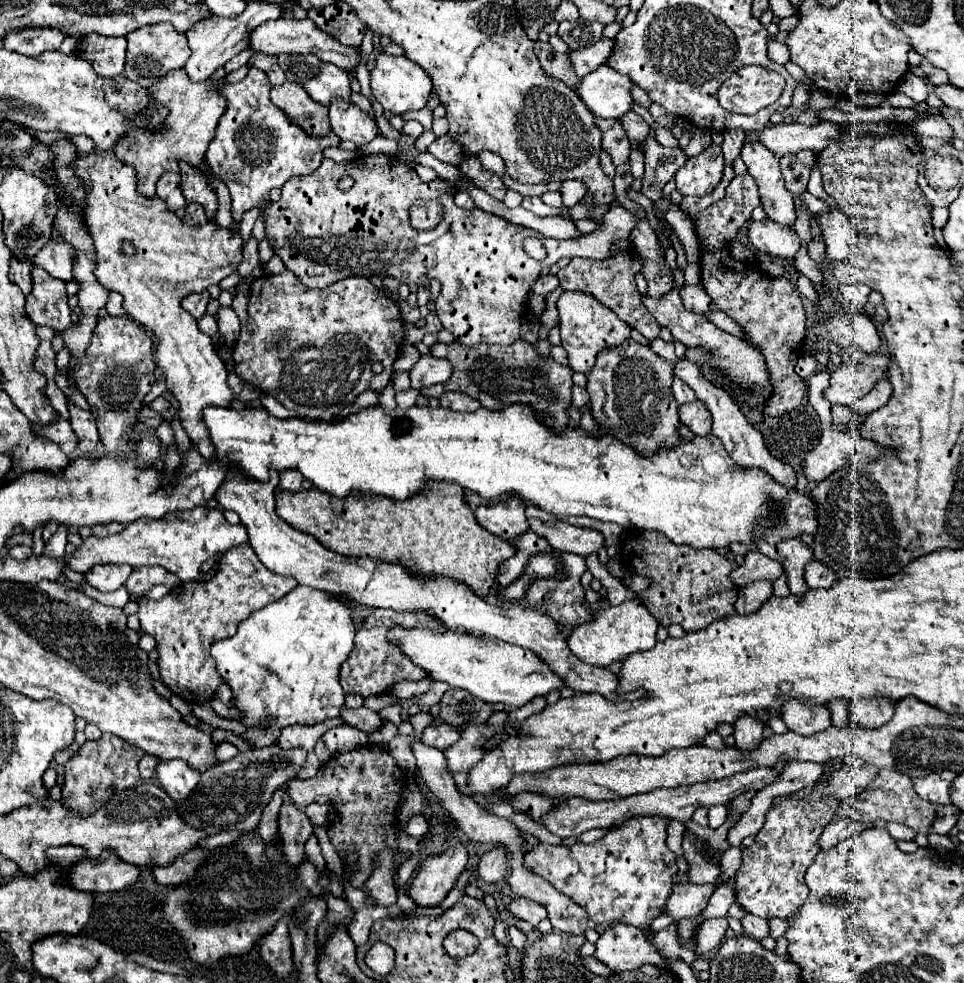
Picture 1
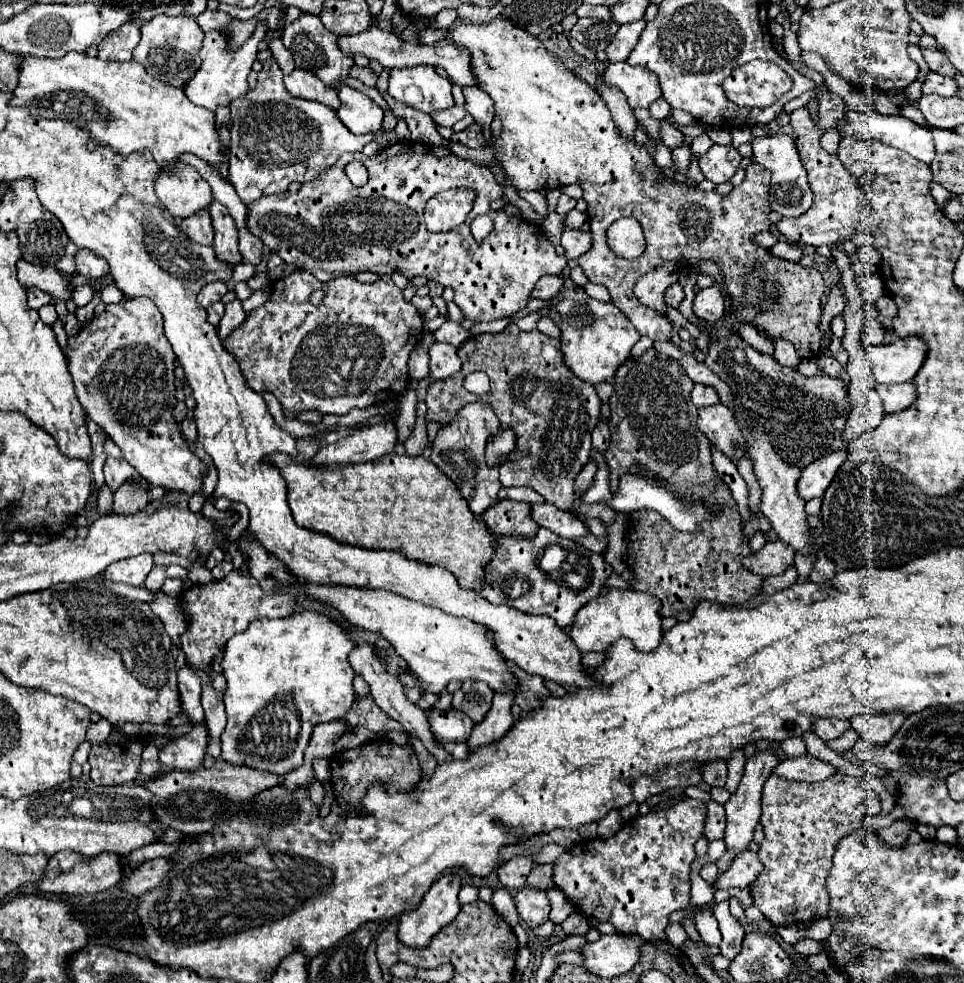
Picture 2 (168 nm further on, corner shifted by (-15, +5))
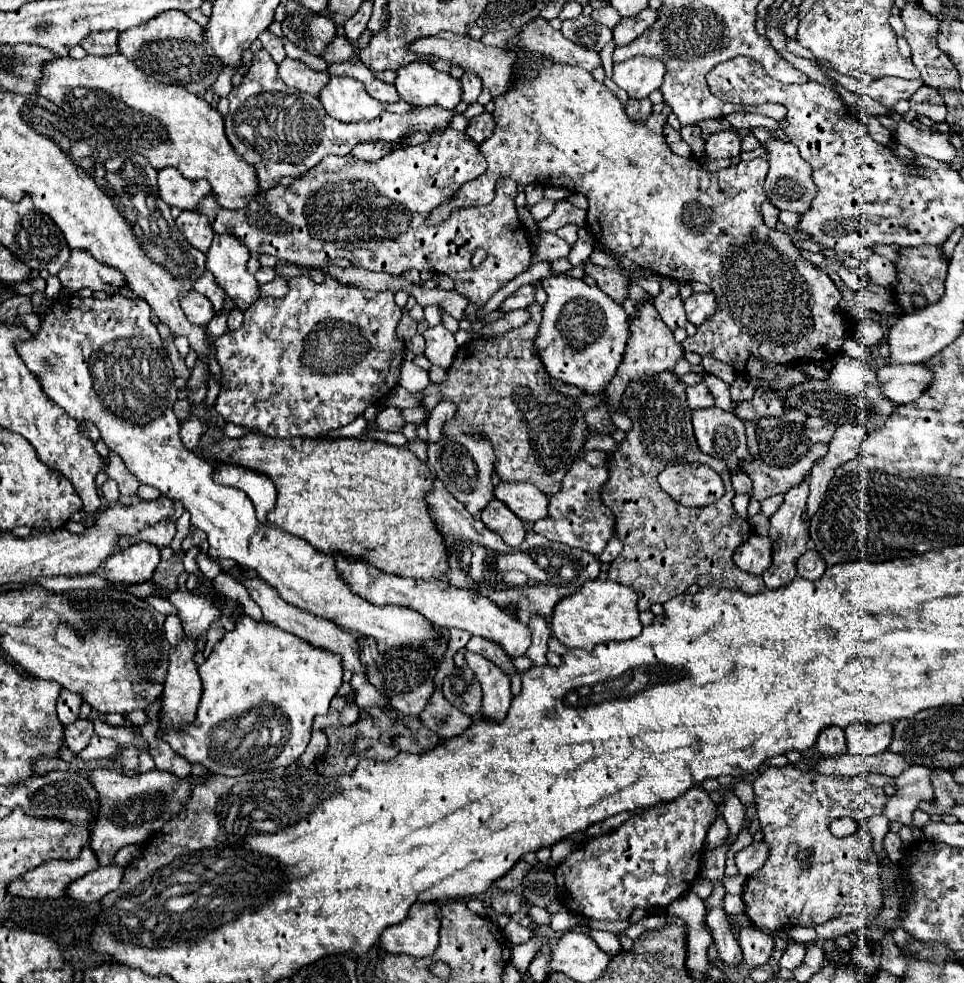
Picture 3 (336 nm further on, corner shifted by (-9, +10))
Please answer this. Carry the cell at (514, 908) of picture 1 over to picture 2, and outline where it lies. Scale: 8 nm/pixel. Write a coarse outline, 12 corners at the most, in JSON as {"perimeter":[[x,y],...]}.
{"perimeter":[[524,887],[514,895],[516,911],[532,929],[550,919],[546,891]]}

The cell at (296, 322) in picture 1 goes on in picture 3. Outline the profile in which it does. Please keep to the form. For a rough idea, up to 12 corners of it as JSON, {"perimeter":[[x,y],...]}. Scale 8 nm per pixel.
{"perimeter":[[292,278],[216,338],[216,412],[326,438],[396,388],[394,294]]}

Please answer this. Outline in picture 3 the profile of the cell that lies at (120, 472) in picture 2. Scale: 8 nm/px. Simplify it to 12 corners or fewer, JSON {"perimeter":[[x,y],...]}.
{"perimeter":[[108,478],[102,486],[106,502],[118,502],[118,484]]}

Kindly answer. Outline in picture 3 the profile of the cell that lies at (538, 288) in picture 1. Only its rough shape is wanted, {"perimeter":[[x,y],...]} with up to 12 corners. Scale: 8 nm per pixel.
{"perimeter":[[520,286],[500,304],[500,312],[528,308],[534,302],[534,286]]}

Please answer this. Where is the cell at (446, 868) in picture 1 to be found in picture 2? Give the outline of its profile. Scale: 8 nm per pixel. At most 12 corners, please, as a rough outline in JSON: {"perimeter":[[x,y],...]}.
{"perimeter":[[458,873],[432,883],[400,915],[398,939],[428,945],[458,915]]}

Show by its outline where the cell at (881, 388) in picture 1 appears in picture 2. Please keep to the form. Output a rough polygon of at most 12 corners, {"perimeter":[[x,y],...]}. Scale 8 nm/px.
{"perimeter":[[912,383],[876,385],[886,413],[906,409],[916,399]]}

